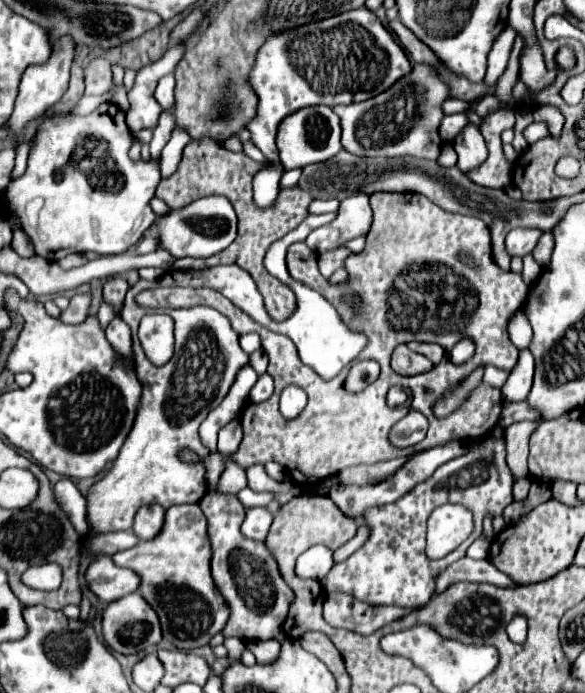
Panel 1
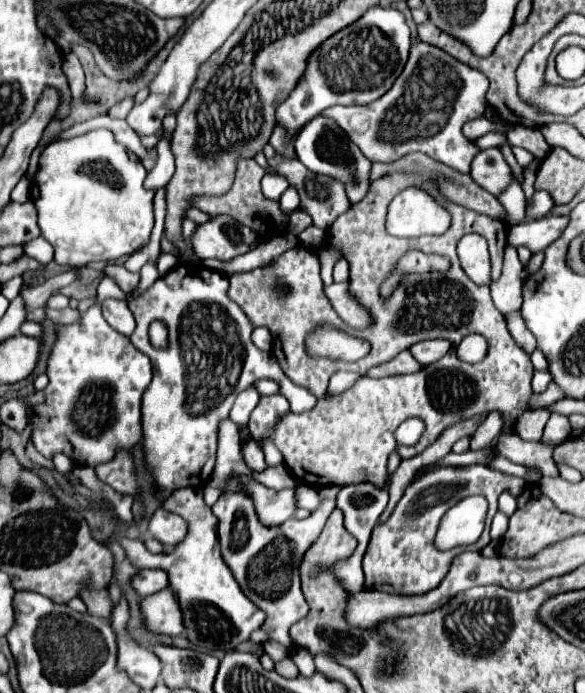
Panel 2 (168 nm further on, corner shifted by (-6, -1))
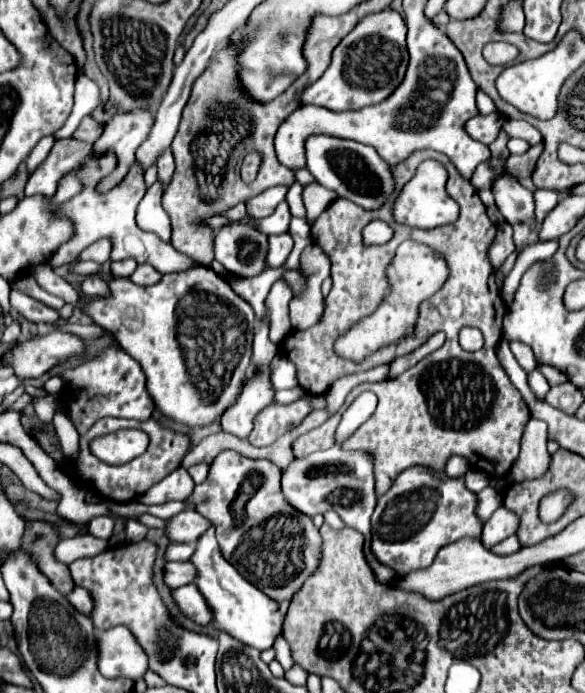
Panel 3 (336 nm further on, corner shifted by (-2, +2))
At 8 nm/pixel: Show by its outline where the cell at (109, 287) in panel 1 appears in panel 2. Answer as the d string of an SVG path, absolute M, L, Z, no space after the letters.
M106 263L102 273L112 277L122 289L134 289L138 285L138 279L140 279L138 273L132 273L132 271L128 271L128 269L124 269L122 265L116 265L116 263Z

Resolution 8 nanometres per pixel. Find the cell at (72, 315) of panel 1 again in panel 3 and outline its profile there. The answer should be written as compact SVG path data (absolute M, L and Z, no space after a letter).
M12 288L12 292L10 292L10 306L12 306L12 310L16 310L22 318L26 318L30 322L56 322L58 320L56 310L22 294L16 288Z

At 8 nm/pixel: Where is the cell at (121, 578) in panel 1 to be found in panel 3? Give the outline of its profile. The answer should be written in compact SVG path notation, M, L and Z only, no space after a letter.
M168 562L164 570L164 582L170 588L180 588L196 580L196 566L192 562Z

